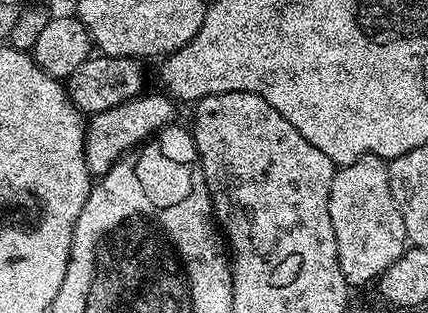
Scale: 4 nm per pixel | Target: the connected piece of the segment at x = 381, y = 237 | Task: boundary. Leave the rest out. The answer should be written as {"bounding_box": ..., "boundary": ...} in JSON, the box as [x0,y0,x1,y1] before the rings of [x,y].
{"bounding_box":[329,154,407,287],"boundary":[[[365,154],[351,164],[340,167],[331,180],[329,211],[331,212],[331,228],[335,228],[335,248],[339,252],[339,268],[350,287],[365,286],[368,282],[369,285],[376,283],[381,274],[387,272],[387,268],[391,268],[391,264],[395,264],[399,256],[403,256],[407,248],[407,239],[403,228],[403,218],[399,216],[399,210],[391,196],[386,159],[377,158],[374,154]]]}

